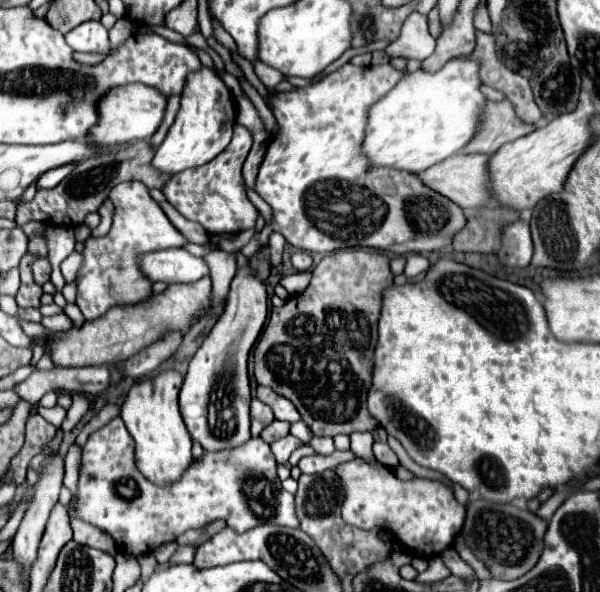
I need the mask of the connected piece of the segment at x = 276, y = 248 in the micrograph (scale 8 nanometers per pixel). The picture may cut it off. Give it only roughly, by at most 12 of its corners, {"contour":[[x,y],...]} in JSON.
{"contour":[[279,233],[269,237],[271,263],[281,263],[285,239]]}

